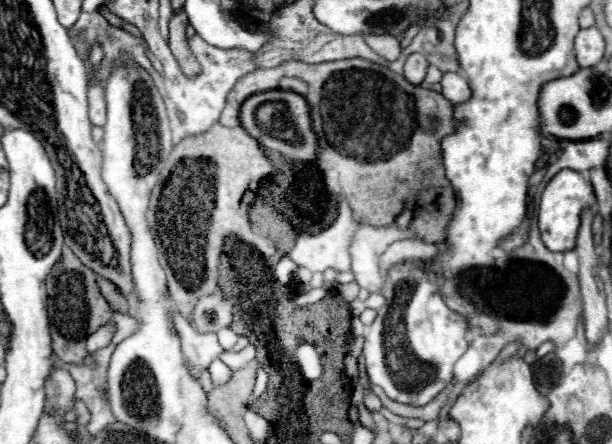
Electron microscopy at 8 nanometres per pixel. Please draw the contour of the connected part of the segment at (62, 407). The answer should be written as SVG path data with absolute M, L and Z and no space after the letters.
M53 368L51 376L45 382L45 390L47 390L47 404L53 406L53 410L65 412L73 406L75 384L73 384L69 372Z

